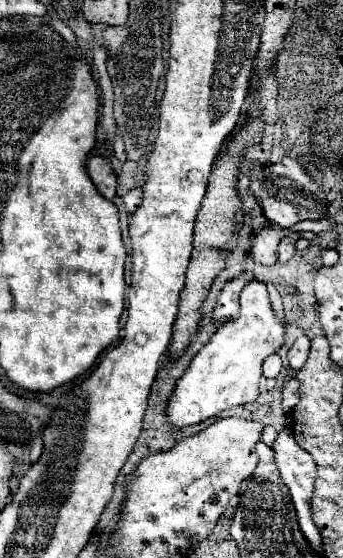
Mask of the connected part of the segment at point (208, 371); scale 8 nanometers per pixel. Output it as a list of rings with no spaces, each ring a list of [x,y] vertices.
[[[251,280],[241,292],[239,316],[229,318],[217,328],[211,340],[191,360],[183,378],[177,382],[167,408],[169,424],[177,428],[199,424],[207,418],[215,418],[227,408],[253,402],[259,396],[261,364],[281,346],[285,346],[285,326],[279,318],[275,318],[267,286]]]

